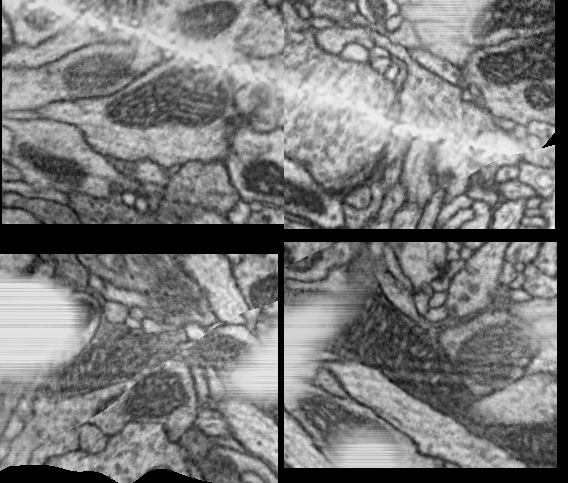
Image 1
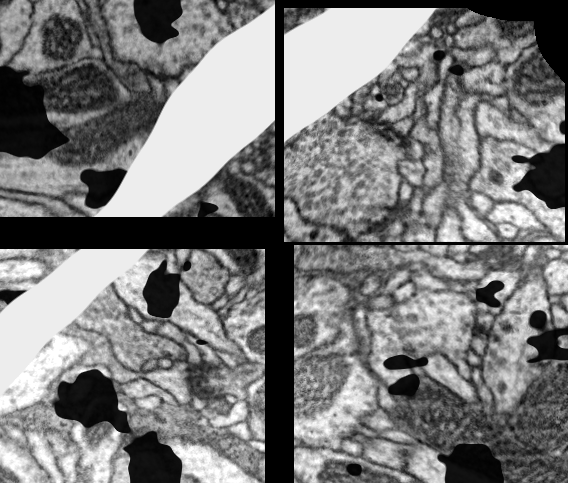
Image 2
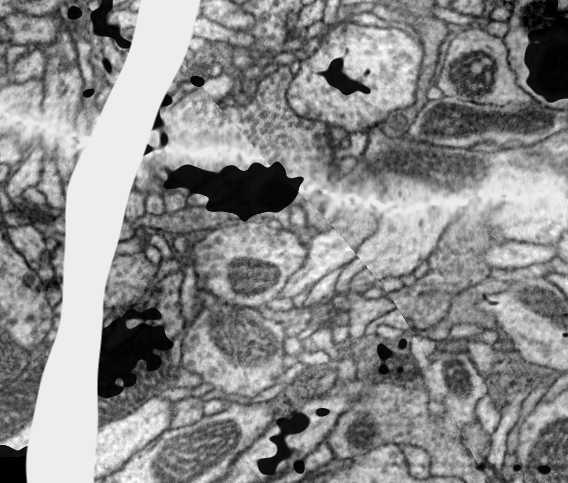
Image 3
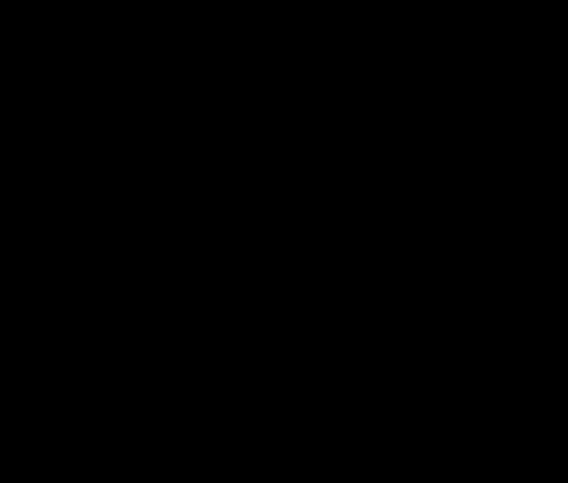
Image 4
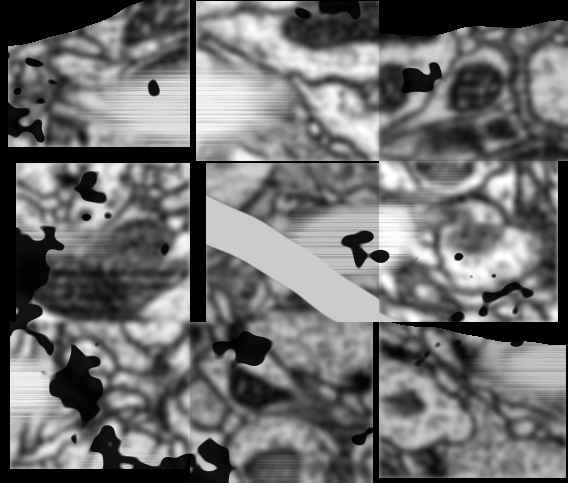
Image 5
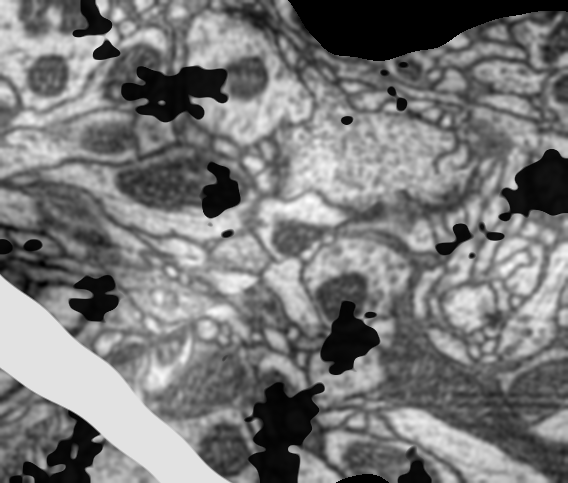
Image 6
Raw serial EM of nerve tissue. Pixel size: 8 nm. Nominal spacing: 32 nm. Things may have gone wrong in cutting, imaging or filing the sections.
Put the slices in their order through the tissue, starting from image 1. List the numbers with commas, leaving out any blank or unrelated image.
1, 6, 5, 3, 2

